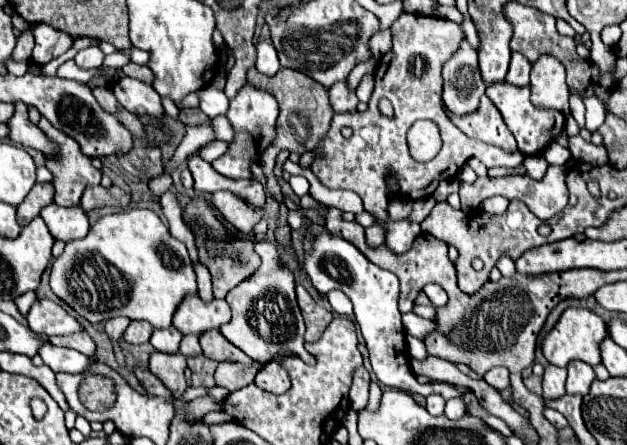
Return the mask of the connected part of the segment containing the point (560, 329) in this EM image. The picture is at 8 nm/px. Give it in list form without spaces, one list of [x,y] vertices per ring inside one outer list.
[[[566,308],[554,328],[544,336],[542,340],[542,354],[544,358],[554,366],[566,366],[570,360],[582,360],[590,366],[600,364],[600,352],[598,344],[608,336],[606,324],[600,316],[596,316],[592,310],[586,308]]]

